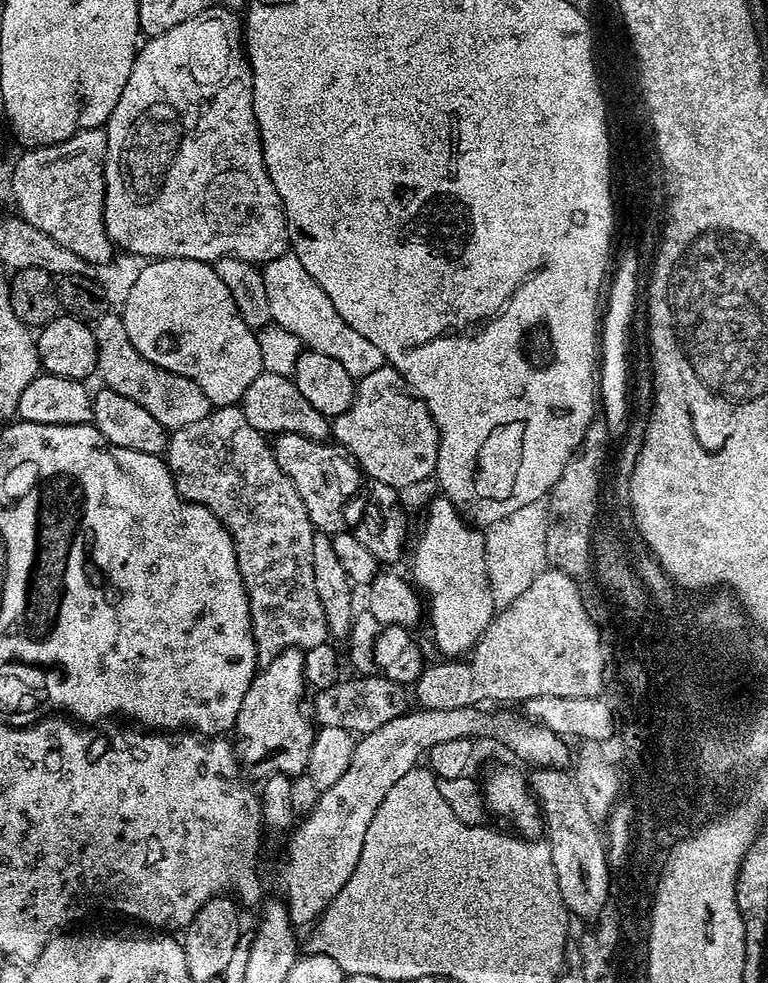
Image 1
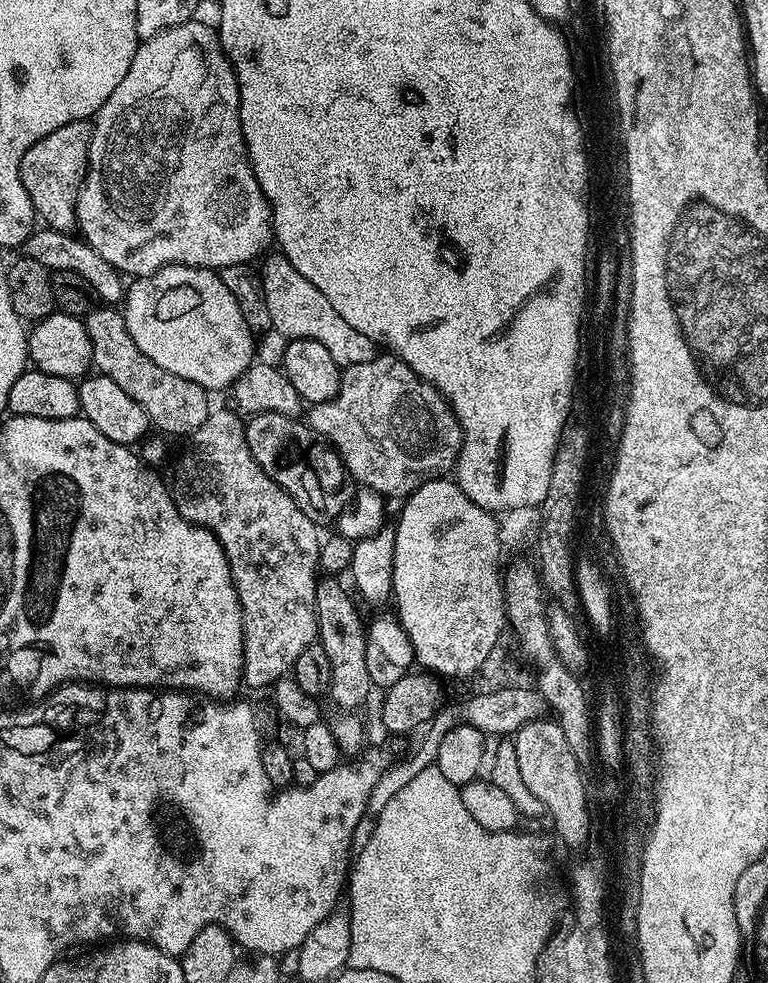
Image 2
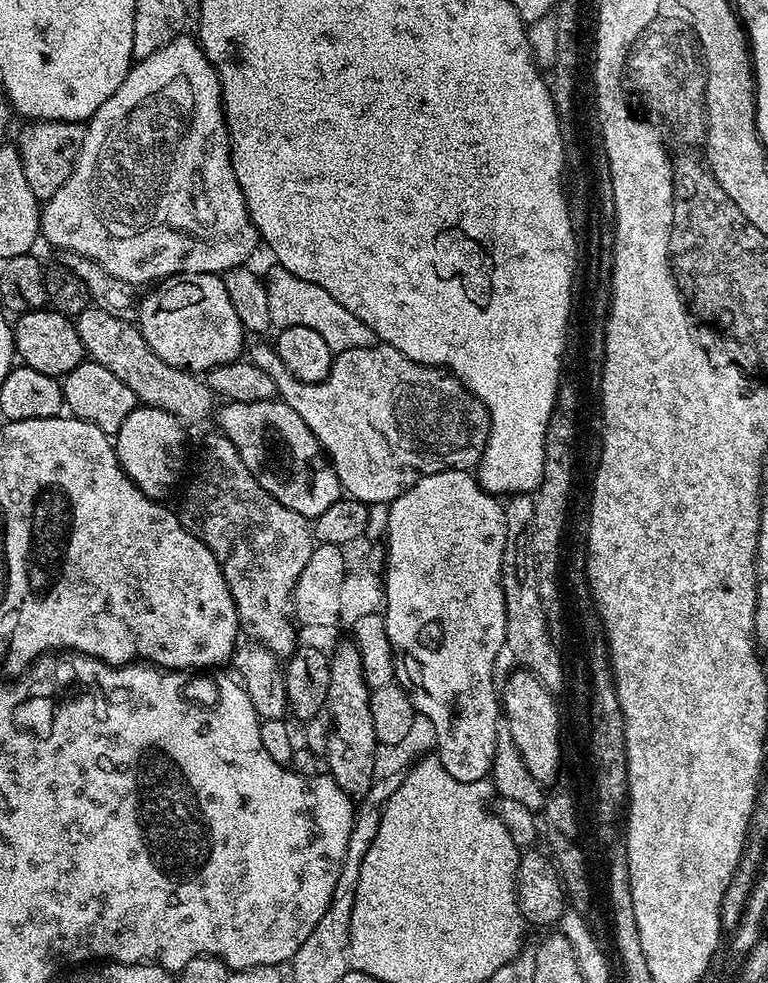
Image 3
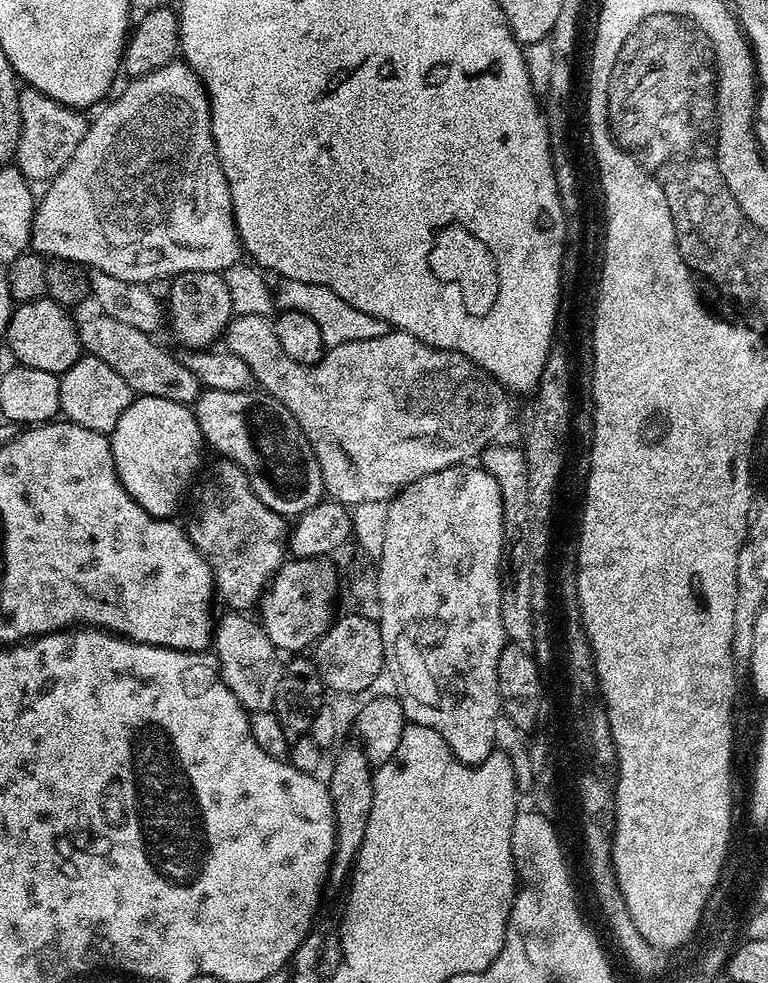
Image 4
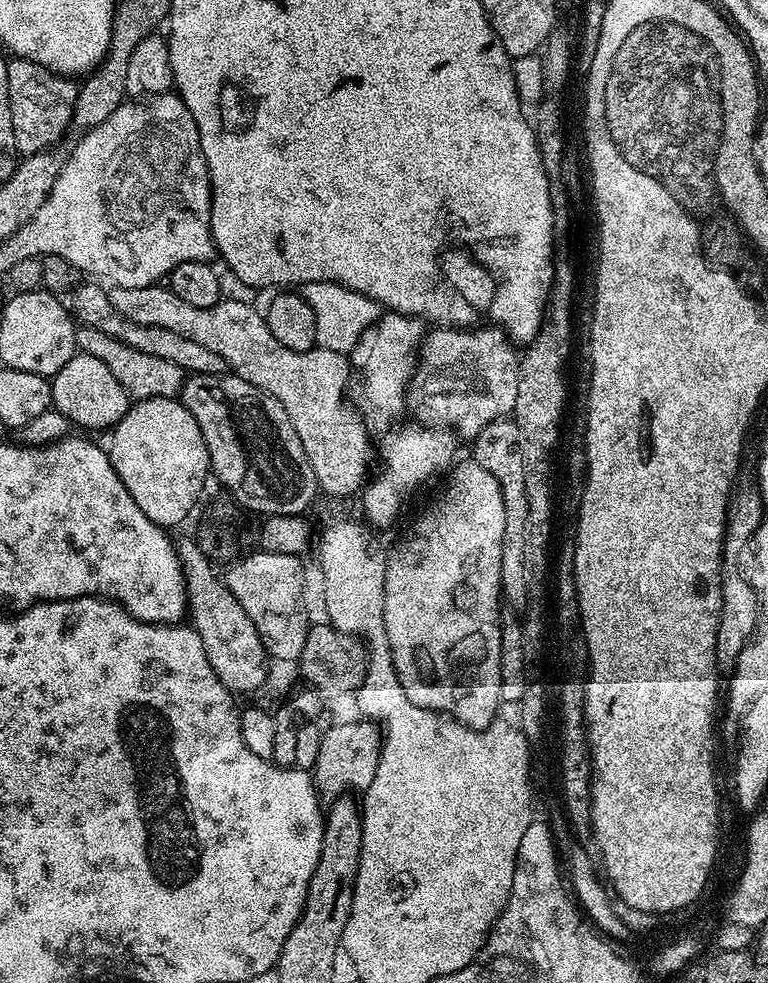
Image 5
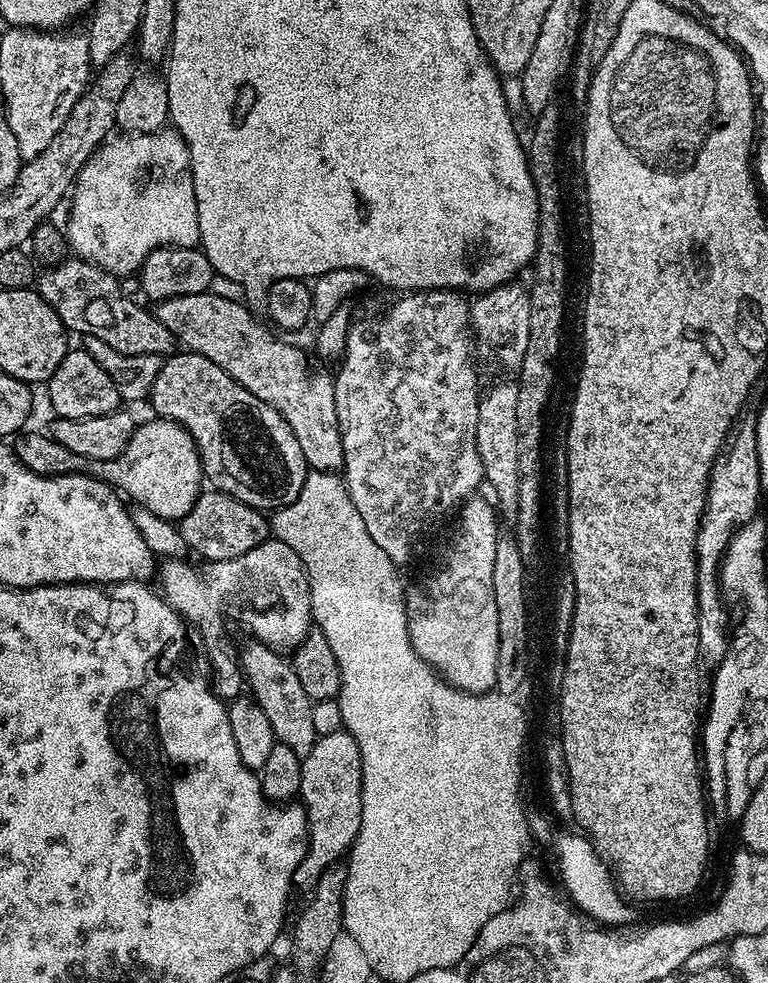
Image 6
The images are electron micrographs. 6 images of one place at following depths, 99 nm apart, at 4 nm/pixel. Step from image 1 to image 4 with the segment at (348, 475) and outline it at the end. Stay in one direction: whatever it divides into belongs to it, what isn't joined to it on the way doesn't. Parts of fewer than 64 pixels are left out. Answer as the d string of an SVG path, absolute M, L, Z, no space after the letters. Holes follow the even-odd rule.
M205 388L196 399L194 413L203 443L242 468L254 494L270 510L285 518L295 518L325 499L322 470L306 434L294 422L294 414L273 396L256 390L223 392Z

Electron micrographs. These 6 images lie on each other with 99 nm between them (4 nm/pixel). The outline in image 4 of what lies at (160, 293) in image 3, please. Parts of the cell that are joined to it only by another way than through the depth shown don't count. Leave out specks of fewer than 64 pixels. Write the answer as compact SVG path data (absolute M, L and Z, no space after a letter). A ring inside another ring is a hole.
M184 272L171 281L172 289L166 296L166 320L172 324L176 340L188 350L208 350L228 331L228 323L234 319L230 290L219 272Z

